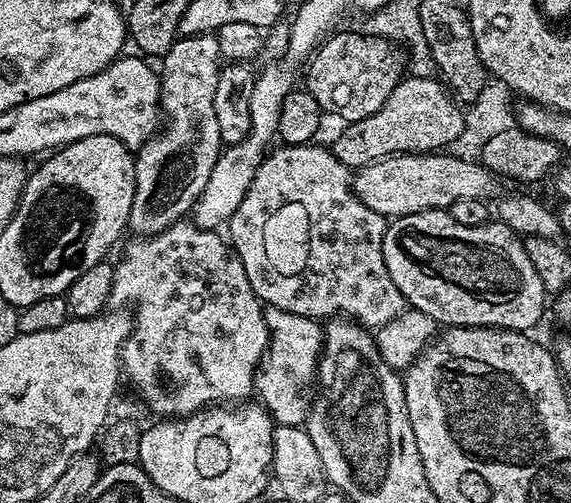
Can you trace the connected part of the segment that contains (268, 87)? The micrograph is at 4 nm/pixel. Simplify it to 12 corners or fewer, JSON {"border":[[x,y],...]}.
{"border":[[297,62],[254,77],[251,128],[225,146],[192,208],[193,225],[224,227],[243,204],[277,129]]}

